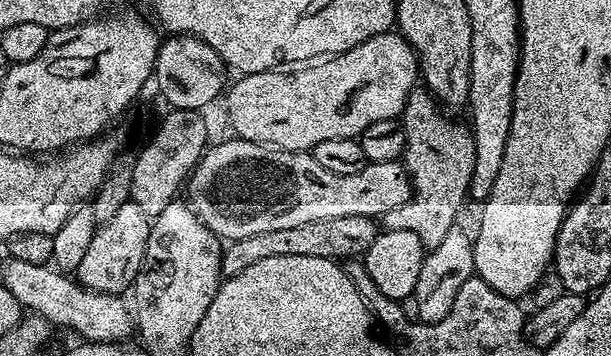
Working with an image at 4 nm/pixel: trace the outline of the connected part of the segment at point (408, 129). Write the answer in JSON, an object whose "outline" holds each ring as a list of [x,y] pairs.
{"outline":[[[413,88],[408,94],[402,115],[404,152],[402,165],[412,179],[412,198],[386,215],[389,227],[409,230],[422,240],[425,251],[432,250],[457,225],[456,213],[464,198],[469,197],[468,185],[474,176],[474,140],[467,125],[459,126],[440,115],[437,99],[427,89]]]}

